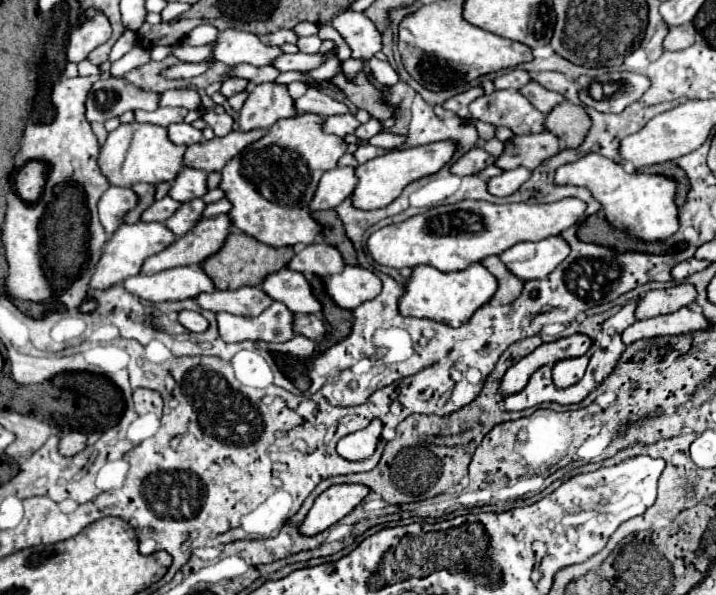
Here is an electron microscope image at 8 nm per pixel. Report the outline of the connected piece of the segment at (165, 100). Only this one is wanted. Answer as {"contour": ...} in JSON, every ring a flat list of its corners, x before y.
{"contour":[[166,90,162,92,160,106,184,106,188,110,194,110,202,104,202,98,196,90]]}

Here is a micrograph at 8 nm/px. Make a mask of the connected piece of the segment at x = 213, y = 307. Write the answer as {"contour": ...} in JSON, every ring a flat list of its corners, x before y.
{"contour":[[244,286,238,290,216,290,212,294,196,296,196,302,202,310,210,312,230,312,236,316,258,316,274,300,262,292,258,286]]}

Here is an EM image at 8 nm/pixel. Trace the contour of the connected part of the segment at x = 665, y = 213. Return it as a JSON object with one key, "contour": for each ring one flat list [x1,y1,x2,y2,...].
{"contour":[[586,154,576,162,560,166,556,170,554,182,586,186,594,194,594,198,602,204,606,220,610,224,616,224,624,230,632,226,634,228,632,234,646,242,668,240,678,232,678,206,676,206,678,182,674,178,662,174,642,174,642,172,628,174,622,168,622,164,614,160,606,160,606,156]]}

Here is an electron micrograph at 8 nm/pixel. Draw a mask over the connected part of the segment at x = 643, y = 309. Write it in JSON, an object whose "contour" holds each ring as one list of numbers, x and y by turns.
{"contour":[[680,284,664,290,650,290,636,308,636,318,654,318,662,314,676,312,678,308,690,306,696,302,696,288,692,284]]}

